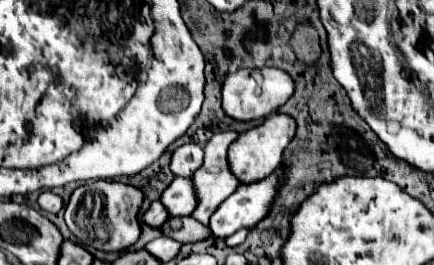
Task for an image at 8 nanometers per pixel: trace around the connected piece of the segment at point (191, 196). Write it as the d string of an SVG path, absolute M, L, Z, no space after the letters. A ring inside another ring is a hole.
M175 177L173 183L163 191L161 203L167 207L171 217L191 215L197 207L197 193L193 193L193 179Z

